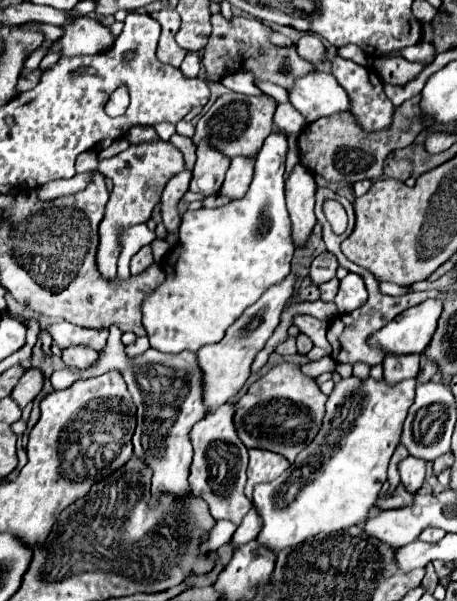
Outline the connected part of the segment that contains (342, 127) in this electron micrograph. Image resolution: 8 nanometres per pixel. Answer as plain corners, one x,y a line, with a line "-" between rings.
413,97
396,107
390,129
384,129
382,133
366,133
362,125
358,125
354,117
350,117
350,113
340,113
308,123
298,137
300,163
310,169
310,173
322,175
326,181
344,181
352,185
360,179
378,179
382,175
382,163
388,153
412,145
412,141
424,127
418,123
418,109
414,109
416,101
418,97

